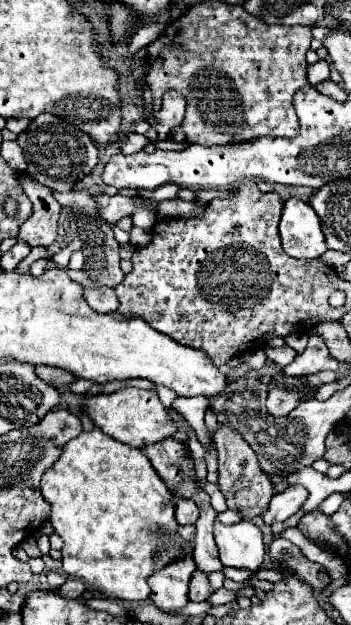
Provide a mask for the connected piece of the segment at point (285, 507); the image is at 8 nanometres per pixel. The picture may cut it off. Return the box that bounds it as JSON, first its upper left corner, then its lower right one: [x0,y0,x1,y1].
[263,485,307,525]

